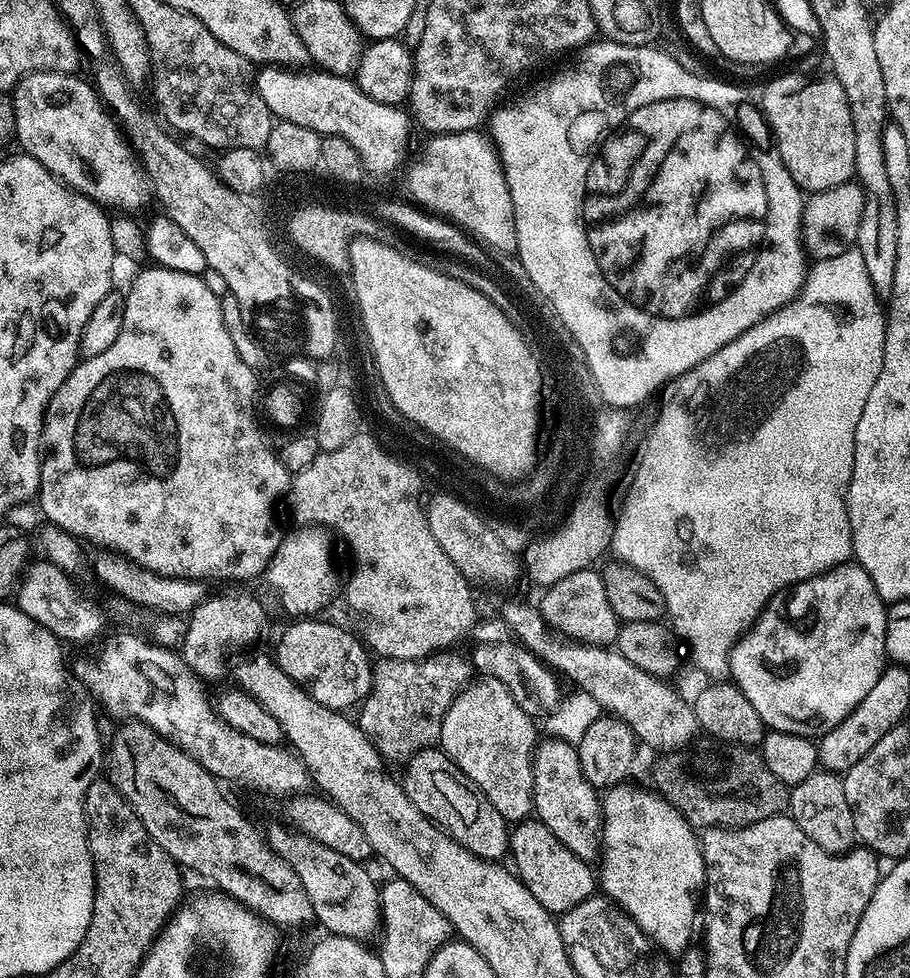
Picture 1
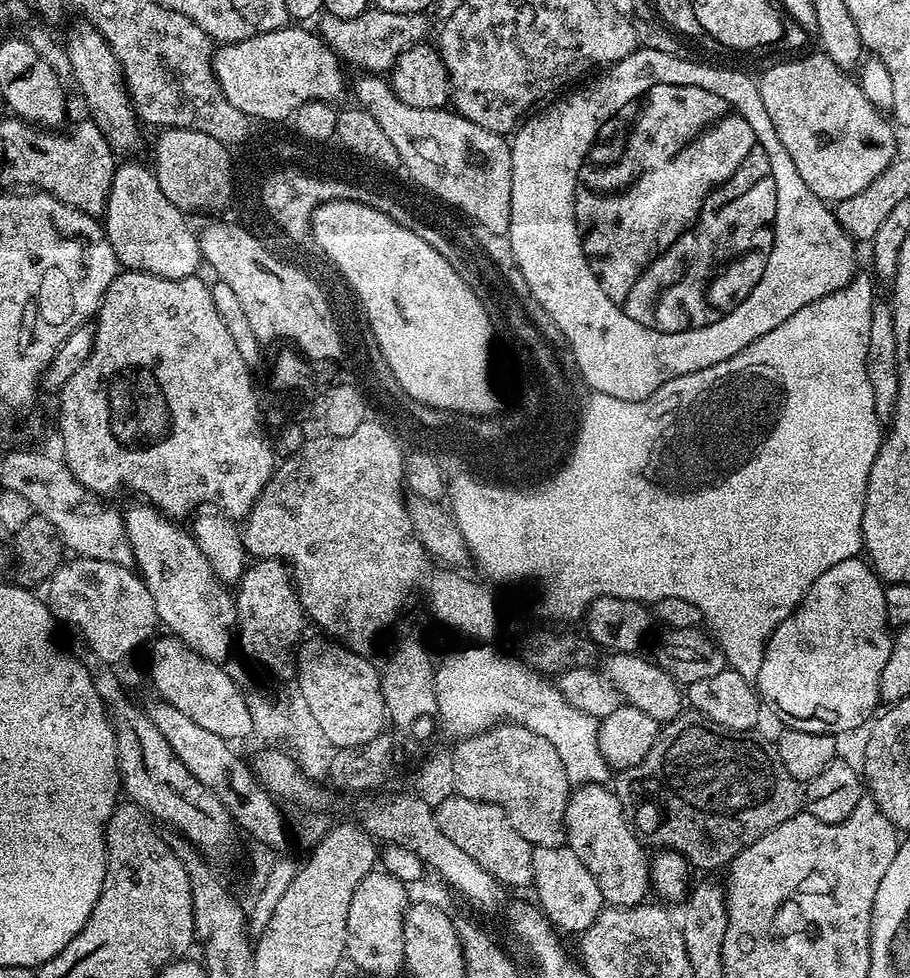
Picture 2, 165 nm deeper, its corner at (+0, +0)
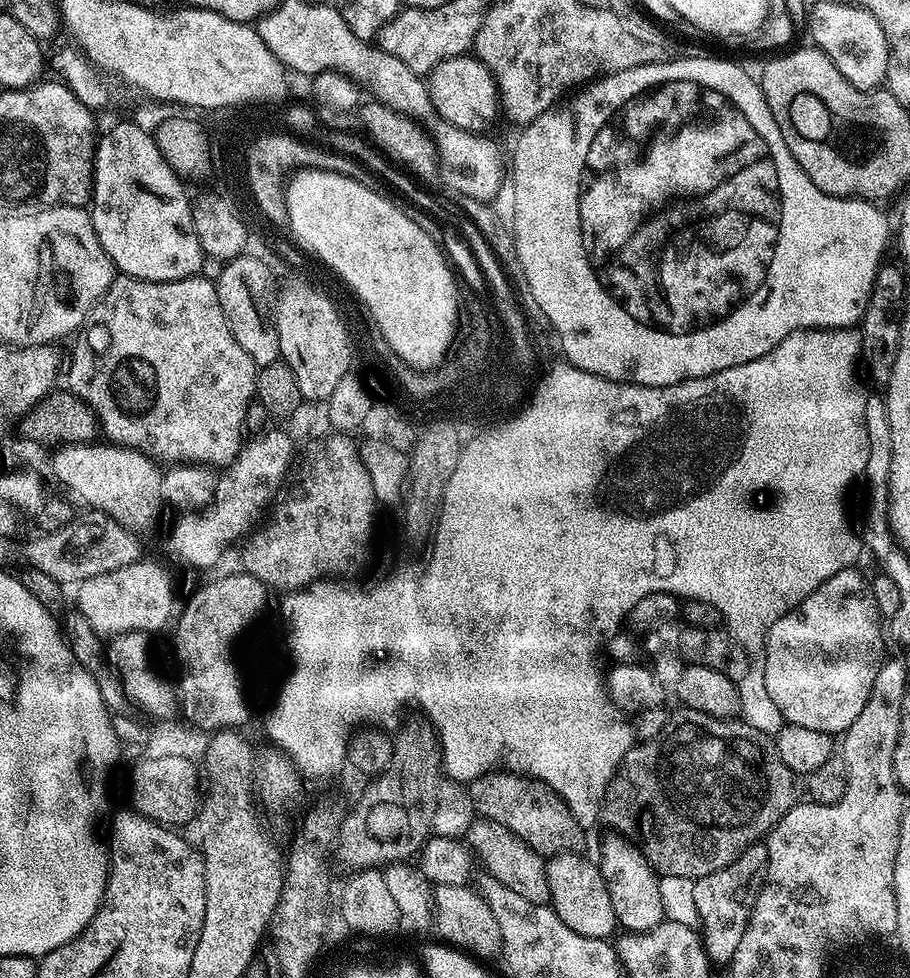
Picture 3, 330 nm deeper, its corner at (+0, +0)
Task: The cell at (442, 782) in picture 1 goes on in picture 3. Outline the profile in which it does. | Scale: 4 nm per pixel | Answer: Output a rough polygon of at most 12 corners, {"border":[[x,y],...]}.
{"border":[[475,819],[466,843],[495,883],[549,903],[548,866],[493,820]]}

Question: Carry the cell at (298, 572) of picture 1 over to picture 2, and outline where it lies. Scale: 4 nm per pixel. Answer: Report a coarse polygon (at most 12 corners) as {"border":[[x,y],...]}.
{"border":[[281,560],[239,579],[238,644],[282,684],[306,617]]}

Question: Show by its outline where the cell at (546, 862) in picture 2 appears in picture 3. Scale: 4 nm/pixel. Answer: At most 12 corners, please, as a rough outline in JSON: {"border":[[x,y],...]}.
{"border":[[580,852],[547,861],[550,907],[586,938],[617,931],[610,890]]}

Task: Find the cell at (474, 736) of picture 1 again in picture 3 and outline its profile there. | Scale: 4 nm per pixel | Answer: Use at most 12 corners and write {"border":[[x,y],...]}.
{"border":[[540,780],[471,781],[476,811],[539,856],[583,849],[585,829]]}

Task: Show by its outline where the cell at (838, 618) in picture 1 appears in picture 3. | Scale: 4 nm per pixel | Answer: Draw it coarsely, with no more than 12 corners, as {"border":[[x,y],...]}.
{"border":[[869,577],[826,578],[766,633],[785,721],[843,734],[886,659]]}

